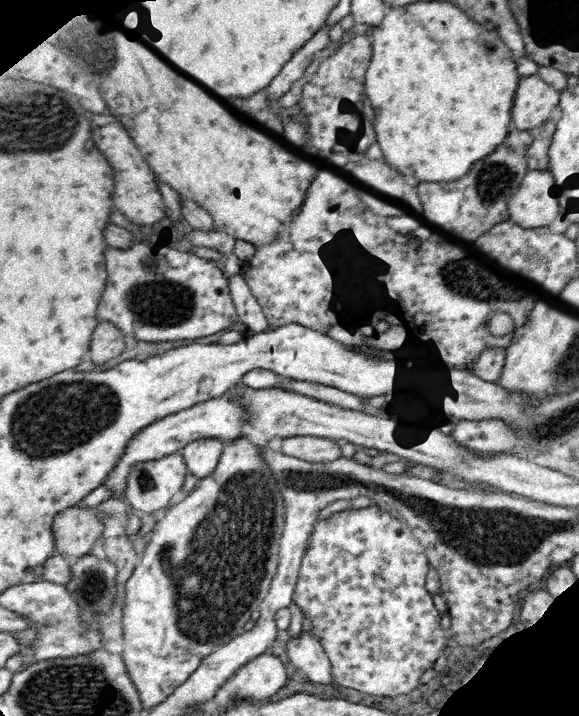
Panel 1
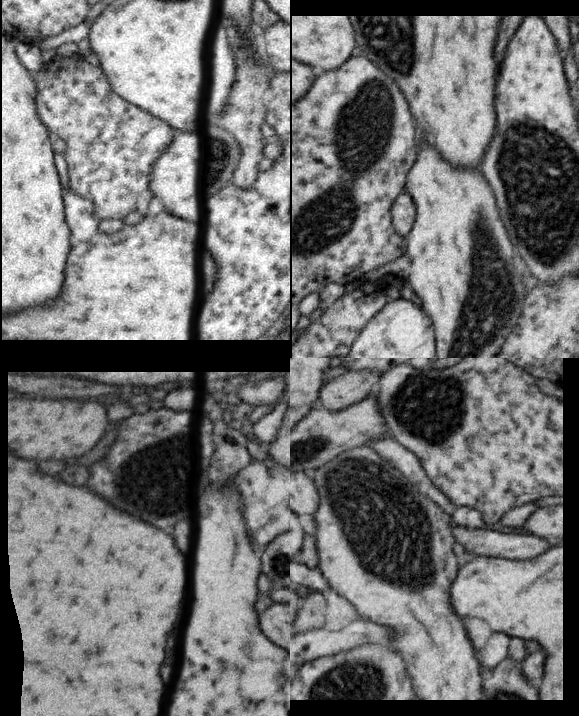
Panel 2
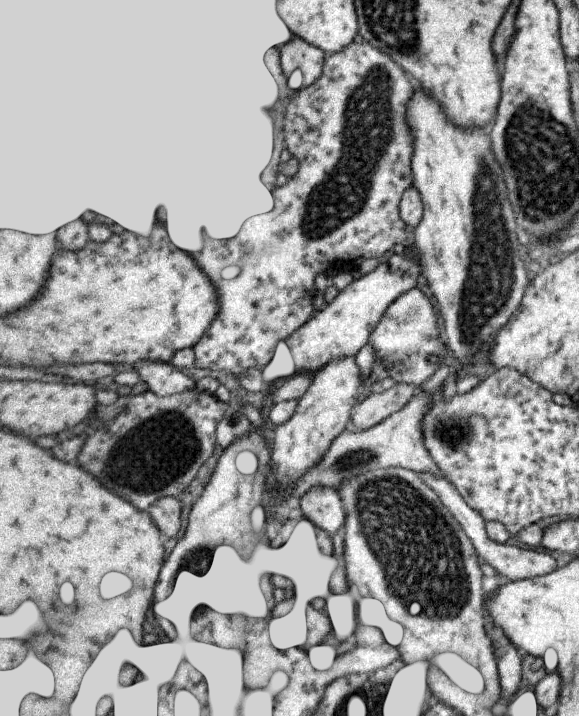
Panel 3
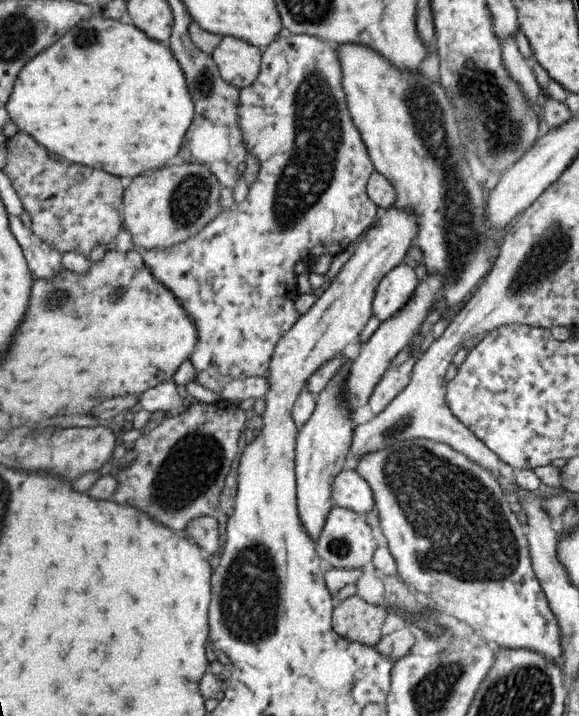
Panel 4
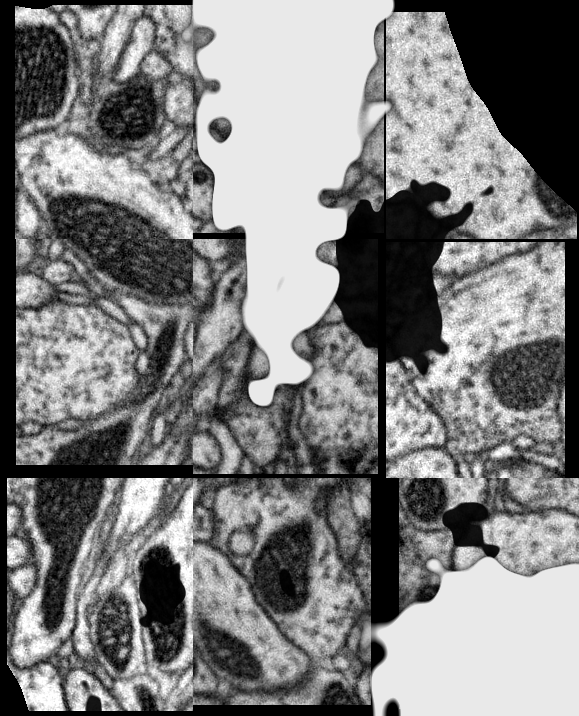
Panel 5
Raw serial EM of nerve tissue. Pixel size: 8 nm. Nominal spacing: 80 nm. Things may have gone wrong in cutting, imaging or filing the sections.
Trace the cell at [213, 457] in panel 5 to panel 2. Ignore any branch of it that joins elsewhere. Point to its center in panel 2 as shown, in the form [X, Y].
[395, 357]

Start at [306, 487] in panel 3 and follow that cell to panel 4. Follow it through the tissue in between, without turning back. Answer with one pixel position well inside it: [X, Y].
[557, 266]

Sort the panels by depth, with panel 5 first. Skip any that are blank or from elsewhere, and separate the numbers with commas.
5, 1, 4, 3, 2

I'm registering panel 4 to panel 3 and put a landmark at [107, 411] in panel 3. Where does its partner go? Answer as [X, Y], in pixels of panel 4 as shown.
[123, 450]

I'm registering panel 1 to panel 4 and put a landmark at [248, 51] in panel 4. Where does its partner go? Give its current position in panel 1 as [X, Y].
[540, 207]

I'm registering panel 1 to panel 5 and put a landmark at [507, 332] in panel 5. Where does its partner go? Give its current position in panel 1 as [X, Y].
[214, 126]

